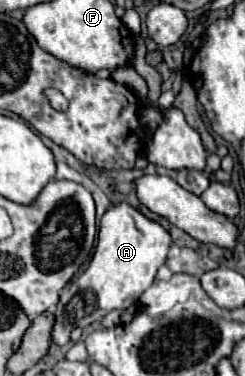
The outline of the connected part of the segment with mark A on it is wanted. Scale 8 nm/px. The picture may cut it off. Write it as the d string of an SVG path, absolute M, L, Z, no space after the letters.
M126 201L110 205L100 221L98 245L88 269L76 281L72 281L66 295L60 297L52 343L64 345L70 341L70 331L74 327L86 327L102 319L112 309L128 309L134 305L138 297L152 285L156 271L166 263L170 247L172 237L160 223L148 219Z

